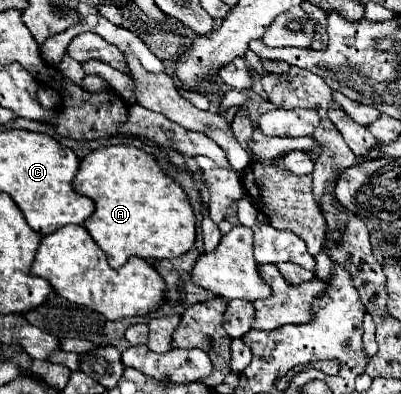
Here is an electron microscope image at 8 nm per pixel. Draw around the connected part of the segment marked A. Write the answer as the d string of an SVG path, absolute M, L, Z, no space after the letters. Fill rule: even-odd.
M109 145L91 151L79 163L73 189L95 201L95 211L83 227L103 249L113 269L119 269L133 255L145 261L175 259L195 243L193 207L183 189L143 149Z

